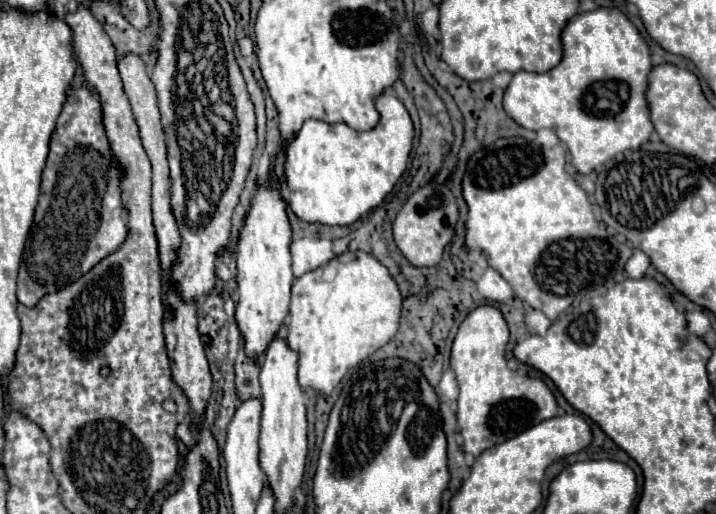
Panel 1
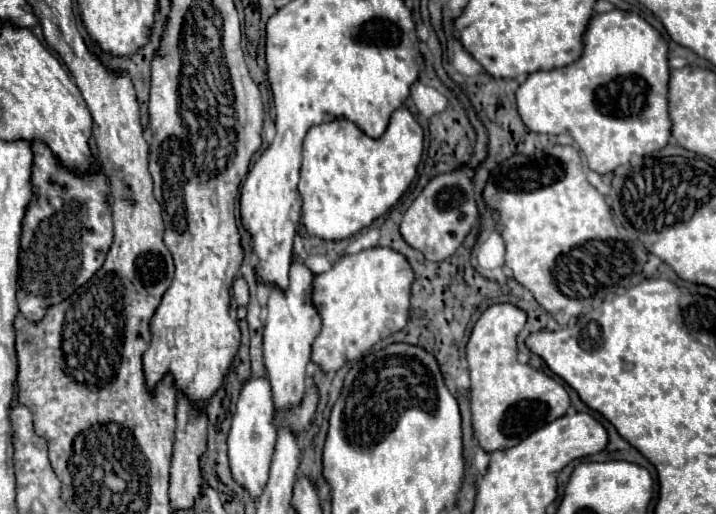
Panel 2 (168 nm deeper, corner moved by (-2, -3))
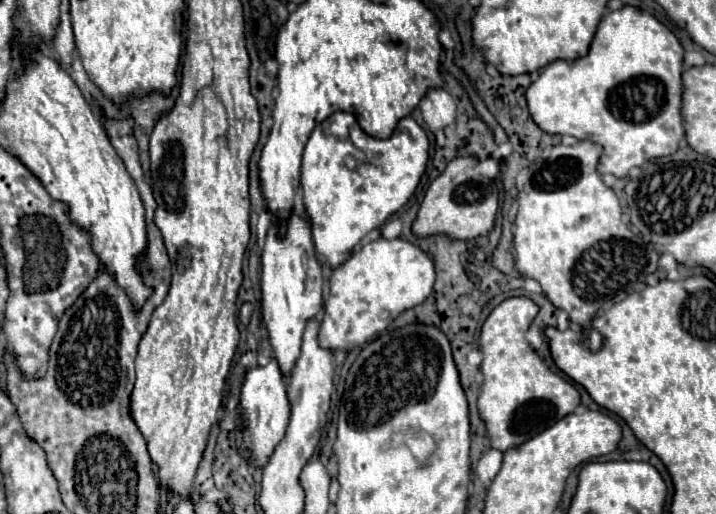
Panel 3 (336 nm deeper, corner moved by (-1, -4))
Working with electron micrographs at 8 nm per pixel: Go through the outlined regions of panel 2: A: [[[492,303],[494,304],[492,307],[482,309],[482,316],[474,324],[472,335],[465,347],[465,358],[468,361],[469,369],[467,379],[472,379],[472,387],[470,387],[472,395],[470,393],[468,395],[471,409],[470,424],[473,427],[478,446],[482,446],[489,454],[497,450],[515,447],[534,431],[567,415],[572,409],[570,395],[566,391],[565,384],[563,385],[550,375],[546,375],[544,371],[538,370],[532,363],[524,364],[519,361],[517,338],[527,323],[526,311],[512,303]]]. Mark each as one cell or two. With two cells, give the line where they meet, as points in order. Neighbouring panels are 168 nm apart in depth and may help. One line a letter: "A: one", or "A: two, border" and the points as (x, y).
A: one

